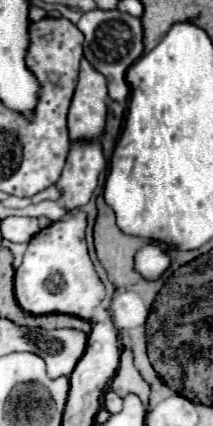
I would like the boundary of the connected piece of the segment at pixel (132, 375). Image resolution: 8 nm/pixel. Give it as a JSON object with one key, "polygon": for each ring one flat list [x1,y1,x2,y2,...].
{"polygon":[[124,346,122,356,120,356,120,368,116,372,116,376,112,378,112,390,118,396,126,396,130,392,138,394,144,402,144,406,148,404,148,394,150,394,150,386,142,380,140,372,134,368,134,360,132,360,132,352,130,346]]}

